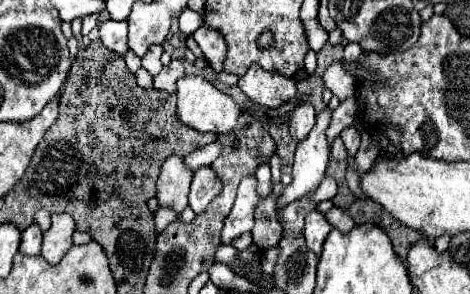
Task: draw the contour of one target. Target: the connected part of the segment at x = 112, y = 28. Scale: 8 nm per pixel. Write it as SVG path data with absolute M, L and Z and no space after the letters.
M105 21L99 25L99 37L107 49L117 55L125 55L129 51L127 41L127 21Z

